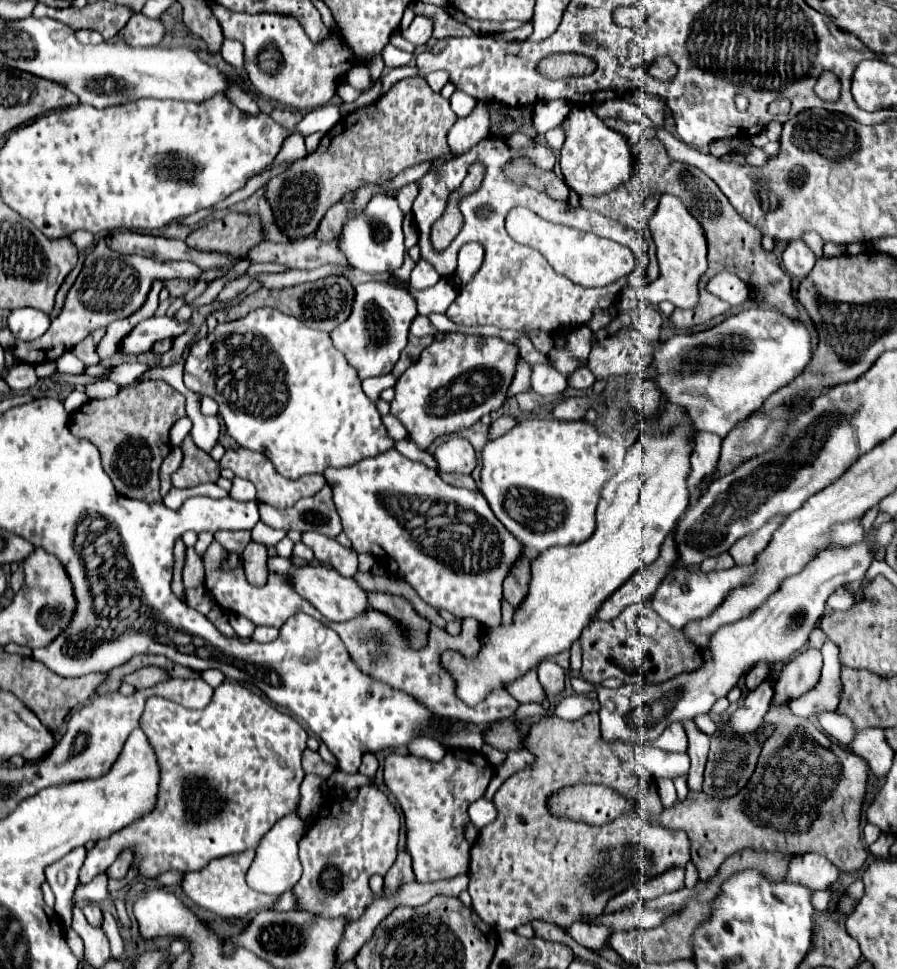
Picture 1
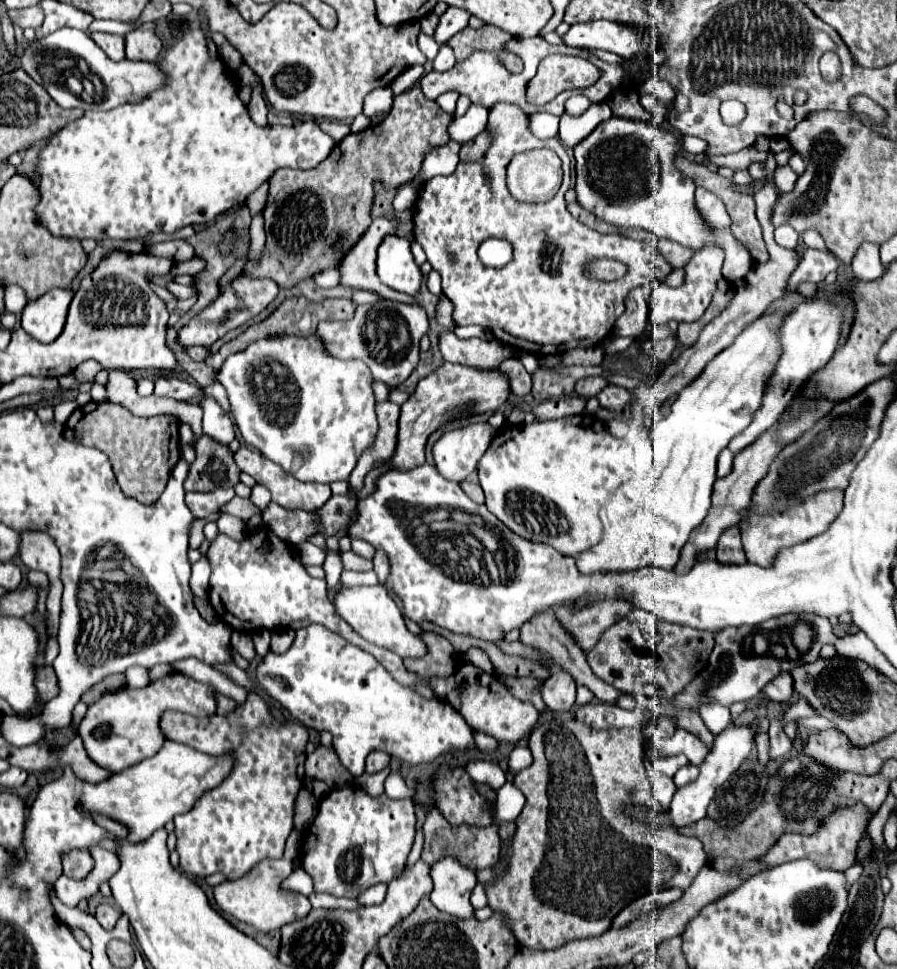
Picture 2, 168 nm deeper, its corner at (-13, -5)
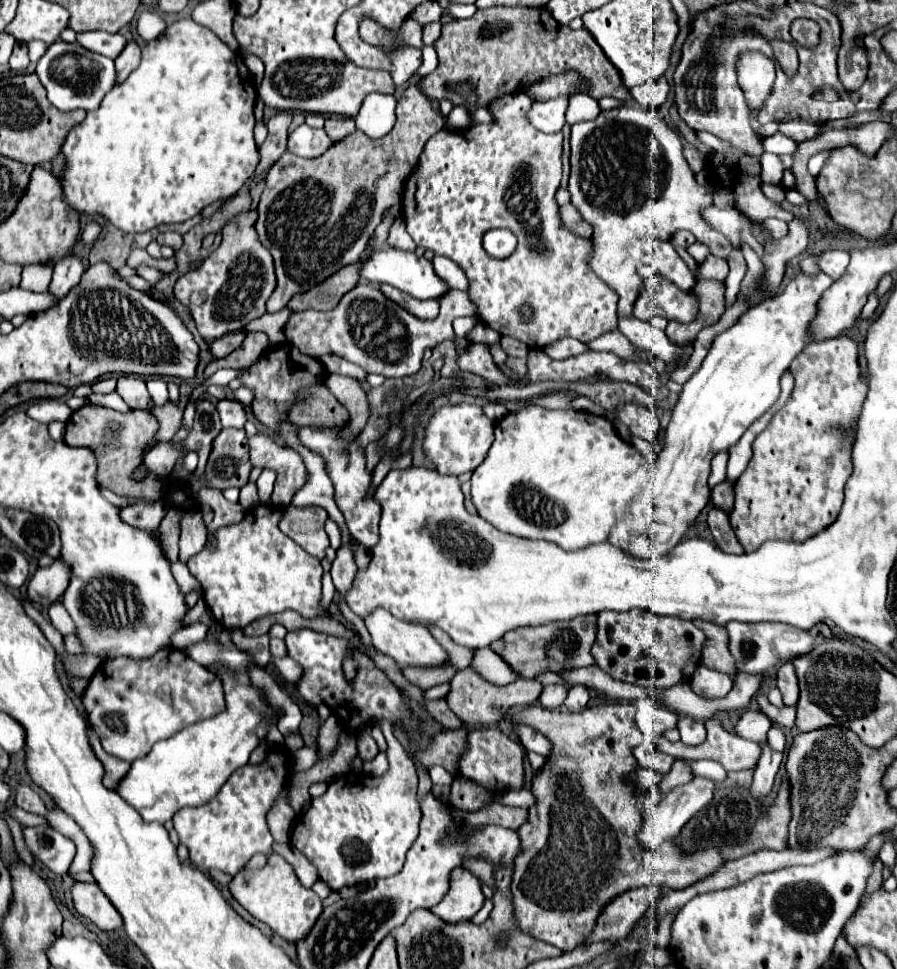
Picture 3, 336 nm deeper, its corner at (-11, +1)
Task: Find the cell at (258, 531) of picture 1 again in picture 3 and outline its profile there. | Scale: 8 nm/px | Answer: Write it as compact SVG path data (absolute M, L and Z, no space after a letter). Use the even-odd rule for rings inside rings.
M331 517L325 521L325 531L327 531L327 535L329 535L331 547L337 551L337 549L341 547L341 529L339 529L339 525L337 525Z

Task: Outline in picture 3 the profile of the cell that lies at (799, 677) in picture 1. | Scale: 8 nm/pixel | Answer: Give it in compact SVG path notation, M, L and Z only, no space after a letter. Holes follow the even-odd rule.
M761 743L761 747L763 747L763 755L759 759L755 773L753 773L753 783L751 783L751 789L749 789L753 799L767 797L773 791L773 781L775 781L775 775L779 771L779 765L781 765L781 759L783 759L783 755L769 749L767 743Z

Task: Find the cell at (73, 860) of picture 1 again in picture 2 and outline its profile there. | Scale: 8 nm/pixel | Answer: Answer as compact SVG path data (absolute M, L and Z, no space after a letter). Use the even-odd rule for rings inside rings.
M71 851L63 857L63 873L71 879L85 879L93 871L93 857L89 851Z

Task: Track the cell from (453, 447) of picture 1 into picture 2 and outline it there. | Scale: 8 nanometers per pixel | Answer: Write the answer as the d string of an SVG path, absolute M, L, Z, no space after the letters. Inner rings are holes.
M475 423L475 425L467 425L461 429L453 429L449 433L445 433L433 447L433 457L435 457L435 467L437 471L455 483L461 483L463 479L467 479L467 475L471 475L477 467L477 461L483 457L483 453L487 451L491 439L495 435L495 429L489 423Z

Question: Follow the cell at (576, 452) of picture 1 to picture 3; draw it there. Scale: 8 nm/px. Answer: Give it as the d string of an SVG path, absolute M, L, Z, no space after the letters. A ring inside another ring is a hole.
M527 403L495 423L495 441L485 461L471 477L471 495L477 513L495 529L527 539L547 539L567 551L575 551L607 541L619 513L639 497L647 469L649 465L643 455L639 455L633 445L625 443L605 417L587 411L547 409Z

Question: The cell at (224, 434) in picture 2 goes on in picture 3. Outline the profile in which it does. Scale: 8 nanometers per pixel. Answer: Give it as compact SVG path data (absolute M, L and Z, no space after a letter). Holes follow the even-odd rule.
M221 399L217 403L217 411L221 415L223 427L235 427L235 429L243 429L243 425L247 423L247 413L243 409L243 405L235 399Z

